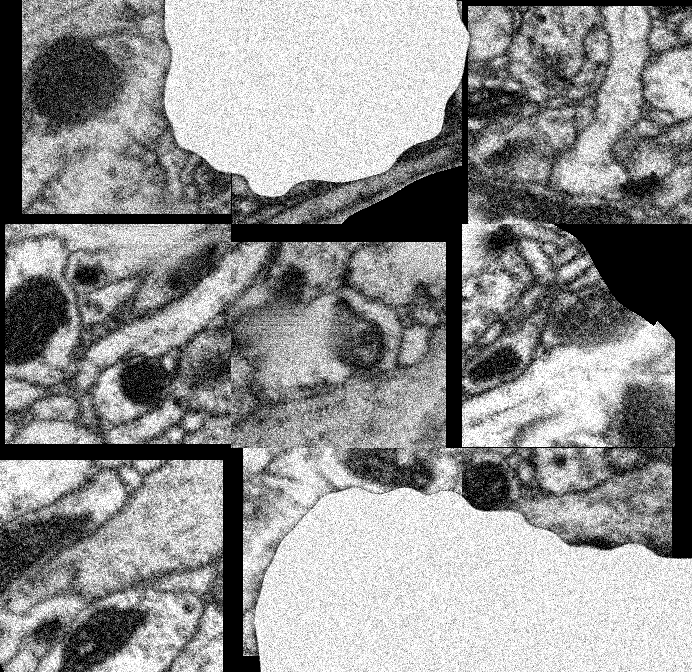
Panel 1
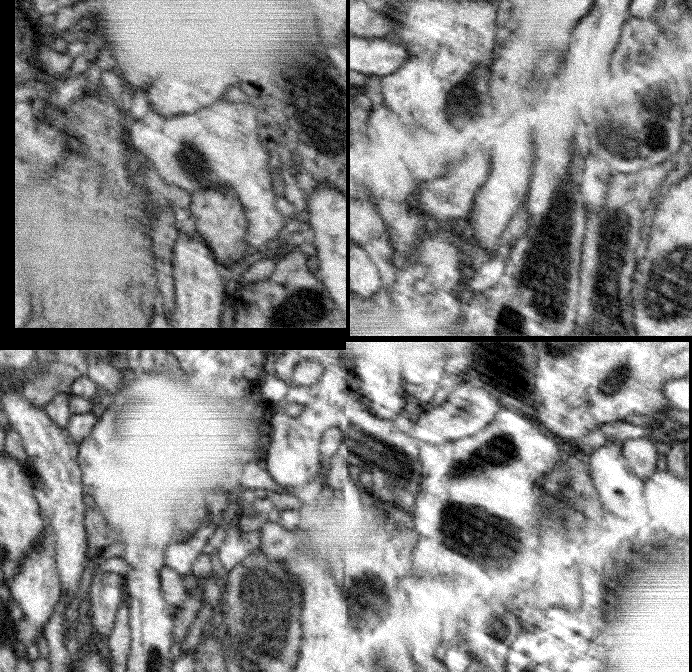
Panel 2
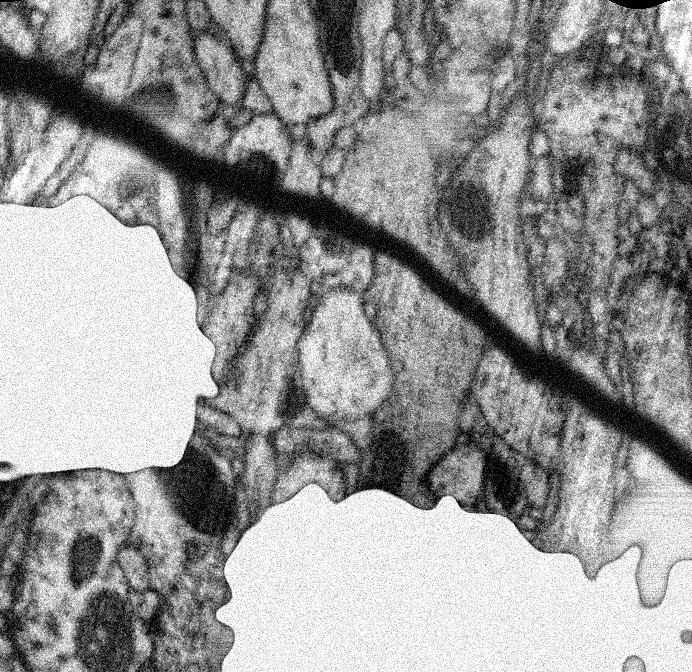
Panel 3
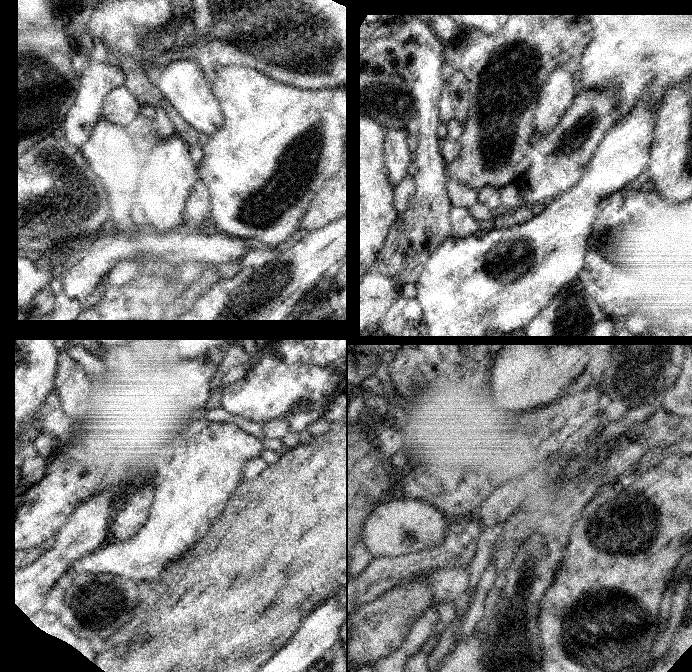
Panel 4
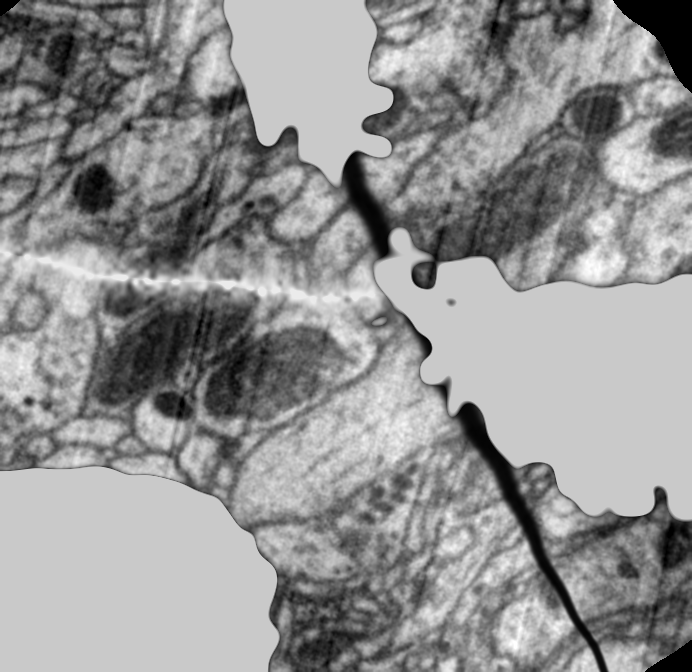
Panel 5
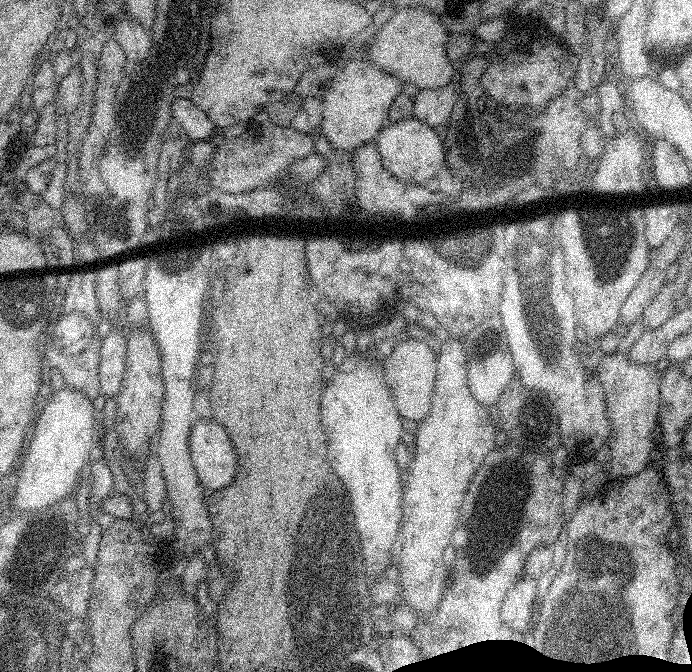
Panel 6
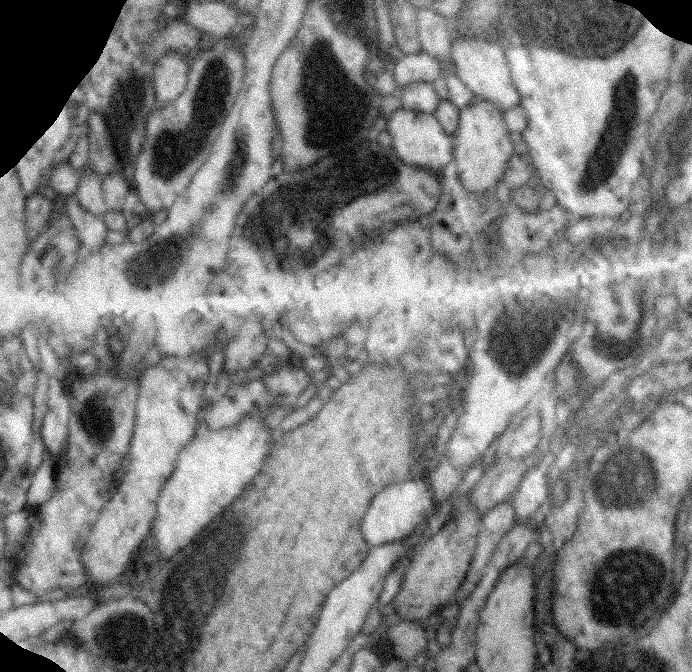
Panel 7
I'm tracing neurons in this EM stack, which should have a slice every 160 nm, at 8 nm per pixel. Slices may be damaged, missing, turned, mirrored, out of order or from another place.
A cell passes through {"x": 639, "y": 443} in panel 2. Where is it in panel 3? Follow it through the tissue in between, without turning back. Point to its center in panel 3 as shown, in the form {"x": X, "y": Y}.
{"x": 214, "y": 57}

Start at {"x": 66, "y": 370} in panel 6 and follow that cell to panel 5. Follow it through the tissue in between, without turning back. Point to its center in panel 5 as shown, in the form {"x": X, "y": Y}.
{"x": 504, "y": 567}

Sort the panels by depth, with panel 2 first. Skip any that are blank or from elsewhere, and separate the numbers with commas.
2, 4, 7, 6, 5, 3, 1

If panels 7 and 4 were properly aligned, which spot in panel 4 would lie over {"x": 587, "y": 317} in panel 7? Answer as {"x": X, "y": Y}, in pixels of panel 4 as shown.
{"x": 599, "y": 365}

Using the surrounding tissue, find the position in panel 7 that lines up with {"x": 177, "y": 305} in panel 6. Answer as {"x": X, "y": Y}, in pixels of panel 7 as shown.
{"x": 481, "y": 414}

